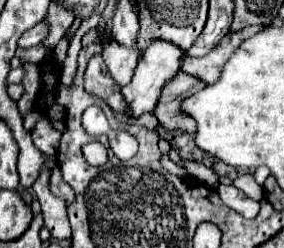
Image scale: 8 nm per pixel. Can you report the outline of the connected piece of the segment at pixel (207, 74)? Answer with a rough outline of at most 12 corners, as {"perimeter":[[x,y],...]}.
{"perimeter":[[265,26],[227,34],[203,58],[185,58],[181,70],[209,84],[219,82],[225,62]]}

